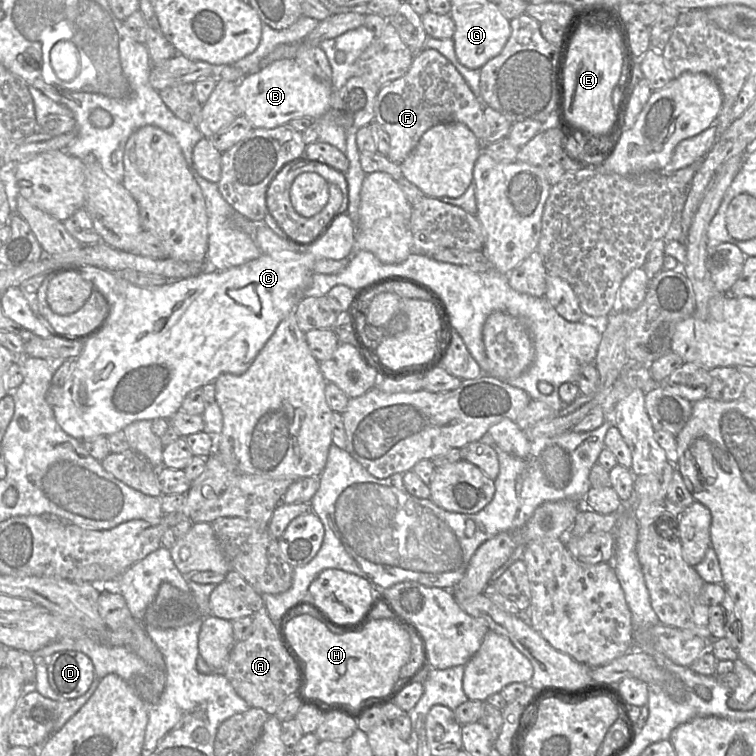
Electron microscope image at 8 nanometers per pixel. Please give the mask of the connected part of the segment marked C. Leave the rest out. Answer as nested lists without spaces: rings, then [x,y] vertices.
[[[344,213],[335,217],[330,230],[317,243],[310,247],[298,246],[306,248],[306,250],[300,250],[300,252],[279,251],[272,254],[261,253],[256,259],[224,271],[207,270],[192,277],[170,280],[165,285],[158,287],[137,286],[107,269],[90,265],[82,266],[83,276],[91,280],[108,298],[111,314],[104,328],[83,342],[83,348],[77,357],[73,370],[60,387],[60,396],[56,398],[56,404],[52,406],[57,423],[68,435],[83,441],[97,436],[109,436],[138,420],[153,420],[156,418],[169,420],[177,411],[181,410],[181,404],[189,392],[208,383],[213,383],[221,374],[232,373],[239,375],[244,373],[272,336],[279,323],[293,313],[297,303],[305,298],[303,291],[309,285],[309,278],[314,273],[315,263],[319,259],[341,260],[347,258],[353,251],[354,241],[355,227],[349,216]]]

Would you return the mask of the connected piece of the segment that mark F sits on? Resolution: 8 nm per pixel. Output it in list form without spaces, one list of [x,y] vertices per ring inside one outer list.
[[[423,49],[413,58],[409,71],[382,87],[374,103],[374,122],[389,136],[389,160],[401,164],[421,136],[433,126],[458,122],[465,124],[483,145],[483,109],[465,79],[454,65],[434,49]]]

